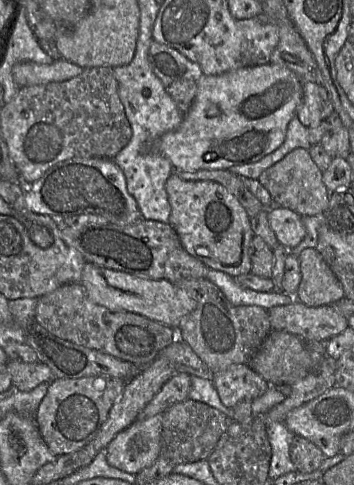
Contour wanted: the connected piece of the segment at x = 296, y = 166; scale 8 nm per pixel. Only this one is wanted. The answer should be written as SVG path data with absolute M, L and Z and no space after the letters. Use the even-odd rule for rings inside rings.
M296 148L265 169L258 181L269 192L274 205L293 210L301 216L316 216L326 210L330 196L322 174L312 160L309 150Z

